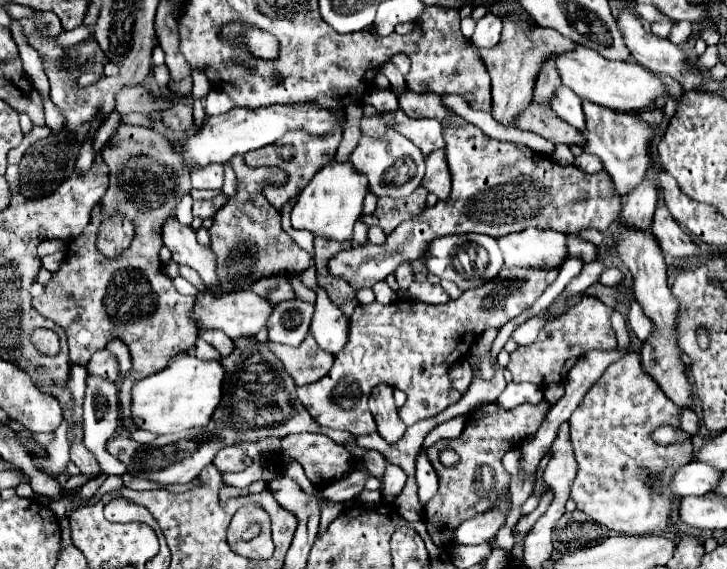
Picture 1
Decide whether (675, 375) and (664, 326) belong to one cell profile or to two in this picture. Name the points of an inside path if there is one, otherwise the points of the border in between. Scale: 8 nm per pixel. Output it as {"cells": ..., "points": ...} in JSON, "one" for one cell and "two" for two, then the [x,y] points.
{"cells":"one","points":[[670,351]]}

